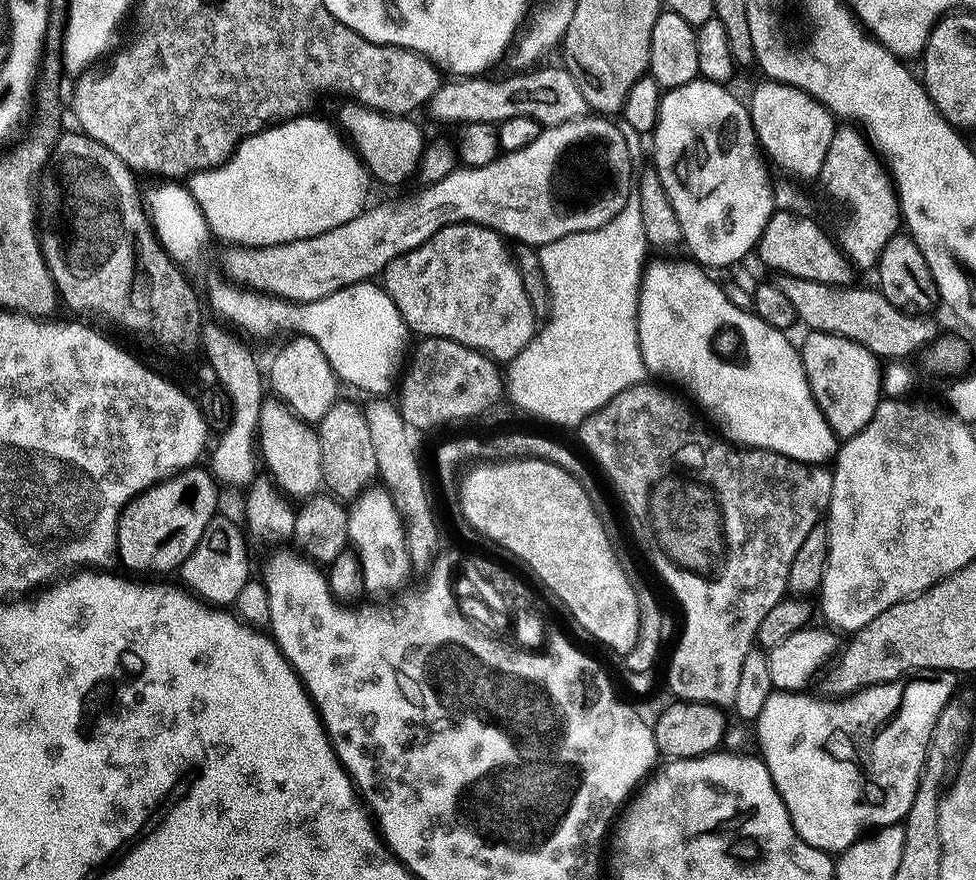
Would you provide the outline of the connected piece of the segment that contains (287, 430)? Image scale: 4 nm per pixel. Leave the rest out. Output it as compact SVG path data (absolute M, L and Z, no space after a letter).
M272 398L267 401L260 415L258 452L267 475L271 476L277 489L285 497L307 502L324 488L322 470L322 442L319 431L305 424L286 405Z

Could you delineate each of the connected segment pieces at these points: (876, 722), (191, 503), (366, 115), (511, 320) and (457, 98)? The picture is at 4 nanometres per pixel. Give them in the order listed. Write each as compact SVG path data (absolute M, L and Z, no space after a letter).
M922 672L843 698L815 700L809 694L771 693L756 724L762 759L790 810L794 830L807 844L829 854L843 854L873 830L903 825L924 777L932 735L946 706L957 695L960 680L954 672Z
M189 470L137 496L120 517L116 550L129 573L140 578L168 578L180 568L202 542L202 534L221 511L218 481L211 471Z
M355 102L345 104L348 105L340 112L339 127L346 133L353 151L375 181L378 179L390 186L396 186L404 183L408 174L415 175L419 171L422 158L413 151L413 144L414 140L421 138L422 132L413 123L413 119L387 116Z
M473 223L450 225L434 234L421 248L414 249L412 252L406 253L390 262L382 275L382 287L384 291L390 294L394 306L398 306L398 310L408 324L409 329L415 335L417 332L417 337L434 340L453 340L462 346L473 348L475 352L483 352L485 356L497 362L510 362L514 358L518 358L518 354L522 354L522 350L526 350L526 346L530 346L530 342L538 331L538 323L536 324L536 312L532 309L532 300L528 297L528 288L524 285L524 276L520 273L520 268L516 265L516 260L512 257L512 252L508 249L508 245L510 245L509 241L492 227L484 227Z
M563 66L557 68L537 67L527 74L516 74L509 80L486 80L490 78L460 78L457 84L445 83L433 98L430 111L436 120L446 120L467 126L490 124L503 126L513 122L531 122L545 129L560 127L572 120L581 120L590 109L578 82Z

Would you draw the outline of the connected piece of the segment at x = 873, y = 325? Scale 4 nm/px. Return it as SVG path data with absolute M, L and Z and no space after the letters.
M780 276L778 280L791 311L800 315L802 323L812 332L825 332L842 338L850 338L850 342L858 342L866 346L866 350L873 352L876 357L888 362L900 362L904 356L912 356L915 352L923 353L929 346L941 339L940 328L928 316L911 316L903 312L896 304L887 300L883 291L871 292L868 288L856 288L857 286L837 286L834 284L815 284L813 280L799 280L793 276Z

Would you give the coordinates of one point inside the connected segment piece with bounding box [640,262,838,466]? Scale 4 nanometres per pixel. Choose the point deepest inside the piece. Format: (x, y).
(743, 371)

